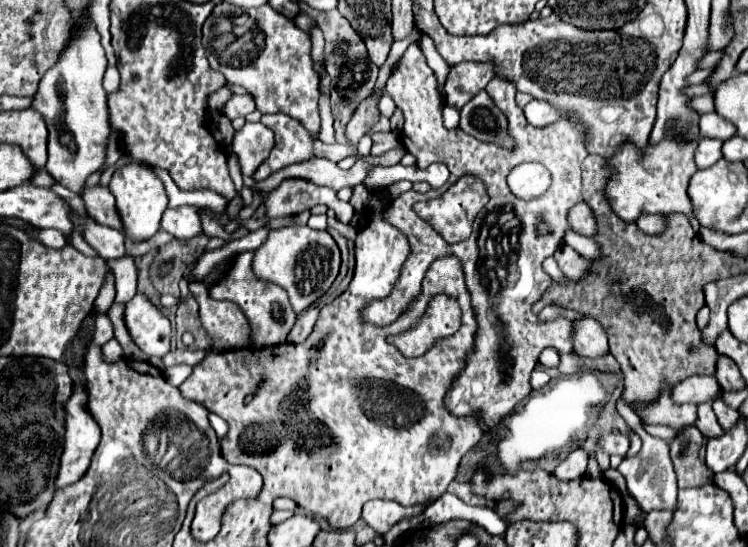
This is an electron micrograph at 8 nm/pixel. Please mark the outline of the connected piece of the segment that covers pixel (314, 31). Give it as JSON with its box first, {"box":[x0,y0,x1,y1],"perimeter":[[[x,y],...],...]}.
{"box":[310,24,324,74],"perimeter":[[[316,24],[310,28],[310,36],[312,36],[312,58],[314,58],[314,66],[316,66],[316,72],[320,74],[320,66],[318,66],[318,62],[322,60],[324,38],[322,38],[322,32],[320,32],[320,28],[318,28]]]}

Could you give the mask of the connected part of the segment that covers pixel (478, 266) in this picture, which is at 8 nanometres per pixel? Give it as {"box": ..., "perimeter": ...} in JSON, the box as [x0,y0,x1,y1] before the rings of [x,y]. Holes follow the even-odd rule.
{"box":[362,44,588,432],"perimeter":[[[410,44],[402,54],[396,70],[386,82],[386,94],[392,96],[396,106],[404,114],[401,139],[405,149],[417,160],[419,168],[428,167],[431,162],[444,162],[450,170],[448,184],[426,194],[404,192],[394,200],[384,204],[382,218],[398,228],[410,244],[410,254],[400,268],[400,276],[386,298],[372,300],[362,310],[362,320],[366,324],[385,326],[395,322],[408,308],[412,298],[420,292],[420,282],[430,264],[438,258],[456,256],[462,262],[466,288],[472,298],[472,310],[476,314],[478,330],[474,334],[474,350],[466,358],[466,366],[454,378],[450,390],[446,392],[444,404],[452,416],[480,416],[478,424],[482,432],[490,432],[498,422],[508,416],[514,406],[526,400],[532,392],[530,374],[538,362],[544,348],[556,348],[560,354],[574,352],[570,340],[570,320],[558,318],[556,322],[540,322],[532,312],[532,304],[542,296],[550,284],[550,276],[542,270],[542,262],[554,254],[562,244],[564,230],[568,228],[568,210],[582,200],[580,196],[580,162],[588,154],[584,150],[584,130],[580,124],[558,120],[544,128],[528,124],[522,108],[514,102],[516,88],[506,80],[491,80],[485,90],[496,106],[508,118],[508,134],[516,140],[514,148],[502,148],[494,142],[480,142],[460,128],[446,130],[442,126],[442,100],[436,92],[436,76],[426,64],[426,58],[418,44]],[[522,162],[538,162],[550,170],[552,184],[546,194],[534,200],[522,200],[512,194],[506,184],[510,170]],[[462,176],[476,176],[484,182],[490,196],[488,204],[480,210],[474,232],[468,240],[460,244],[446,244],[446,240],[436,234],[436,230],[422,222],[412,210],[414,202],[432,200],[442,196],[452,184]],[[538,220],[548,222],[548,234],[538,234]]]}

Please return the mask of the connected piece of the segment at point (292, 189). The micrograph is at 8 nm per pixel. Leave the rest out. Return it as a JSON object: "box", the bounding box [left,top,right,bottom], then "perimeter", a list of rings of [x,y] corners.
{"box":[264,178,355,224],"perimeter":[[[286,178],[264,198],[268,218],[300,214],[302,210],[312,208],[314,204],[326,204],[334,210],[339,221],[345,224],[349,224],[355,214],[351,204],[340,201],[337,193],[332,192],[330,188],[322,188],[304,178]]]}

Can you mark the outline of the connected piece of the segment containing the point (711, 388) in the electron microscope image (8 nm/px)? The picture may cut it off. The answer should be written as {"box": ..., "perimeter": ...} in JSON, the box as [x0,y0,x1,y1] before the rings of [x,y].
{"box":[670,376,720,404],"perimeter":[[[690,376],[682,382],[678,382],[676,386],[672,386],[670,398],[676,404],[684,404],[684,402],[700,404],[704,400],[710,400],[718,390],[720,390],[720,386],[716,384],[714,376]]]}

